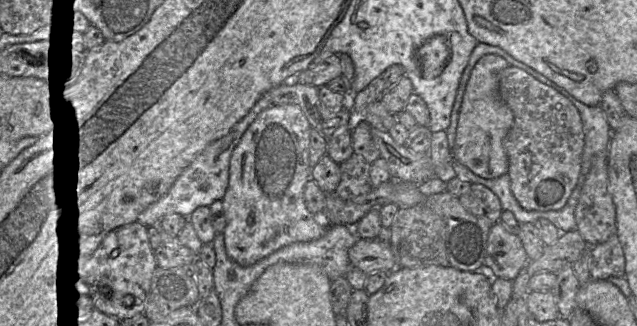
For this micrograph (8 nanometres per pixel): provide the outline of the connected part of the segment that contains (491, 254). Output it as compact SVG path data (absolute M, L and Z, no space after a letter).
M502 222L493 224L484 264L493 270L495 276L513 281L528 262L519 236L511 233Z

